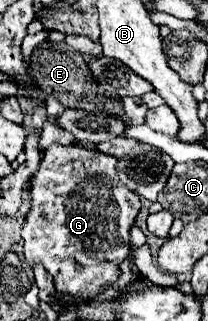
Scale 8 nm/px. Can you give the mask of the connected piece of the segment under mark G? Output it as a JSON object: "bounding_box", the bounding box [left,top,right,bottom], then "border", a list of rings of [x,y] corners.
{"bounding_box":[21,145,141,305],"border":[[[53,145],[45,151],[45,157],[39,165],[39,171],[33,177],[31,187],[31,211],[25,217],[25,225],[21,227],[25,259],[33,265],[35,261],[43,263],[43,267],[53,275],[55,281],[55,299],[65,305],[81,305],[93,301],[99,293],[111,287],[117,281],[119,265],[129,257],[131,237],[129,231],[135,225],[135,217],[139,213],[141,201],[129,191],[121,181],[117,181],[115,171],[117,159],[105,153],[97,153],[95,149],[83,145],[59,147]]]}

